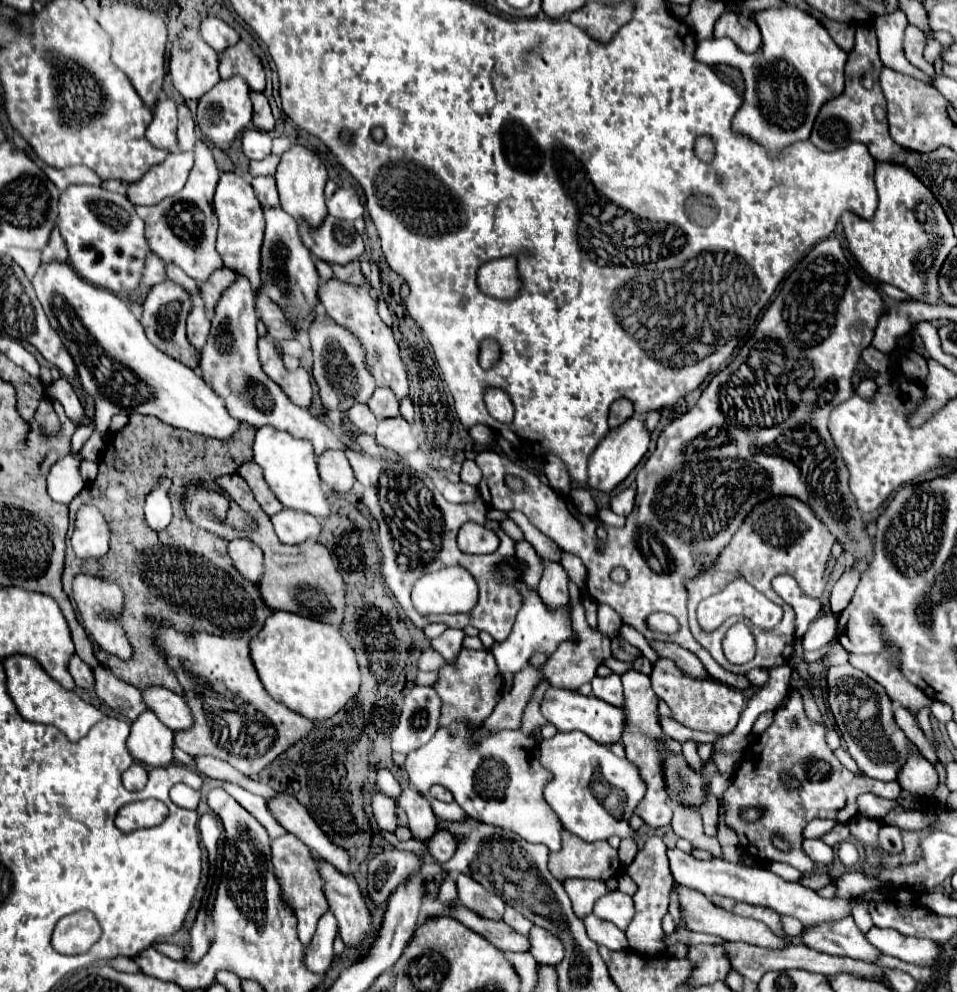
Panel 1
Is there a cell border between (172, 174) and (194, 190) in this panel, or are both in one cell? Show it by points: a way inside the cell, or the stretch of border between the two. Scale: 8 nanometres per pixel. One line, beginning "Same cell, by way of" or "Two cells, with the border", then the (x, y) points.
Two cells, with the border (136, 207), (140, 205), (154, 206), (165, 198), (180, 192), (185, 187), (194, 166), (193, 151)

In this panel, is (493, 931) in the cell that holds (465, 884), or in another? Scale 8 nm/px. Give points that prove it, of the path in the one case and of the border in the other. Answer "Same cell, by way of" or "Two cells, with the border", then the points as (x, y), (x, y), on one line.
Two cells, with the border (459, 903), (474, 913), (480, 914), (482, 917), (493, 919), (494, 921), (501, 921), (502, 919)

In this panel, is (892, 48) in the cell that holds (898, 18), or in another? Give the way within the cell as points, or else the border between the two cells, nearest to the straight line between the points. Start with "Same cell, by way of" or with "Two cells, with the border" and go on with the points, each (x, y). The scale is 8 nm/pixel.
Same cell, by way of (900, 29)

